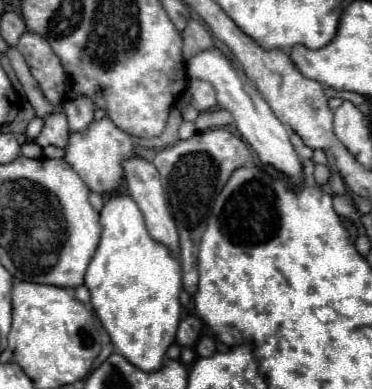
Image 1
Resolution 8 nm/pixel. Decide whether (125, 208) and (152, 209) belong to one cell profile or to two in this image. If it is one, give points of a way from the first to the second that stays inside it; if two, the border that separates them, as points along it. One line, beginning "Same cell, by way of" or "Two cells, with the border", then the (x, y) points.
Two cells, with the border (126, 192), (137, 203), (139, 210), (143, 213), (149, 236), (155, 242), (166, 246), (173, 258), (178, 258)

